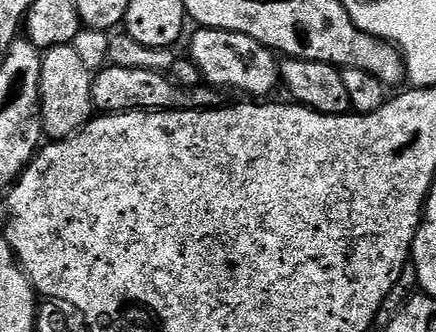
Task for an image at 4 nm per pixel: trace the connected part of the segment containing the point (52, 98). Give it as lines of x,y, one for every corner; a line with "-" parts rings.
52,46
41,56
41,129
49,140
71,138
94,117
93,74
83,65
83,59
72,46

